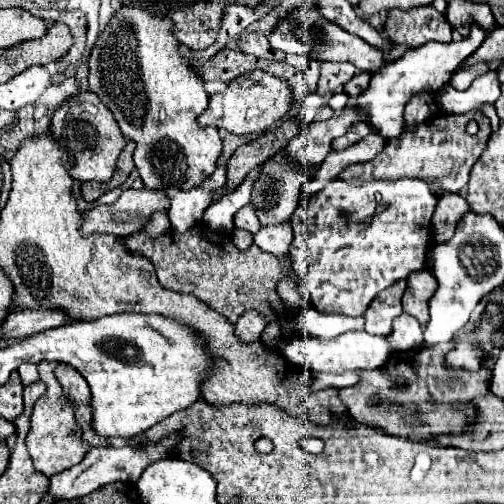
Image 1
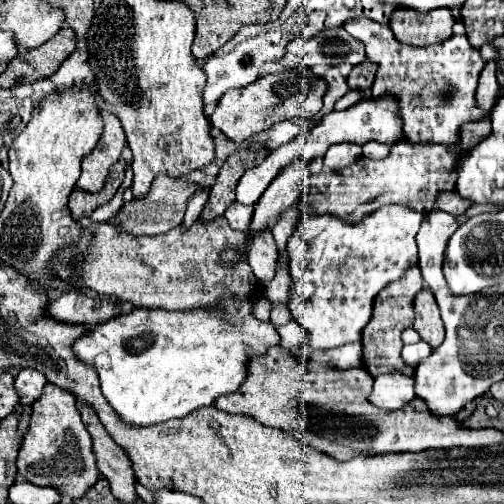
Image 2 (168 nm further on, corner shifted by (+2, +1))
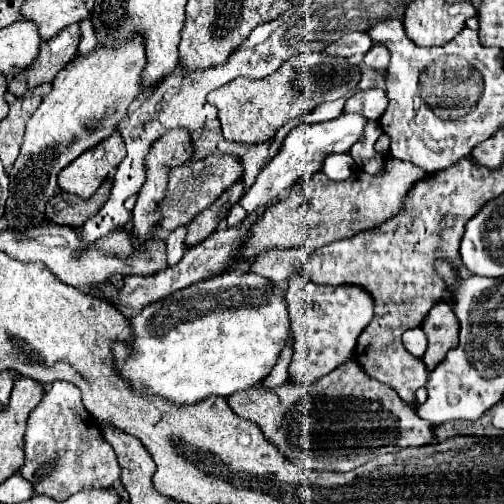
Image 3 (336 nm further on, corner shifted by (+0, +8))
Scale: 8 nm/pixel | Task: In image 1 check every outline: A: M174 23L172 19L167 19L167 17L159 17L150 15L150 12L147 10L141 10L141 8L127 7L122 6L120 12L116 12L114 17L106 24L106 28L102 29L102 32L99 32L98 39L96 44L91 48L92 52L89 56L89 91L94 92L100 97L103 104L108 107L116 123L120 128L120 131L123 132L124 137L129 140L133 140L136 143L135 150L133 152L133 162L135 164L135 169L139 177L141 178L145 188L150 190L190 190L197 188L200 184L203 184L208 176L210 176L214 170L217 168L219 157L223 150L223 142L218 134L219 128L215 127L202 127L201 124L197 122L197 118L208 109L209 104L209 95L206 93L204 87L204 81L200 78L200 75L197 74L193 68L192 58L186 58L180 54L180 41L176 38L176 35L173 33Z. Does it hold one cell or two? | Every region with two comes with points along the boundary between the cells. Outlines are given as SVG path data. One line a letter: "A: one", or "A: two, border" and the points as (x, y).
A: one

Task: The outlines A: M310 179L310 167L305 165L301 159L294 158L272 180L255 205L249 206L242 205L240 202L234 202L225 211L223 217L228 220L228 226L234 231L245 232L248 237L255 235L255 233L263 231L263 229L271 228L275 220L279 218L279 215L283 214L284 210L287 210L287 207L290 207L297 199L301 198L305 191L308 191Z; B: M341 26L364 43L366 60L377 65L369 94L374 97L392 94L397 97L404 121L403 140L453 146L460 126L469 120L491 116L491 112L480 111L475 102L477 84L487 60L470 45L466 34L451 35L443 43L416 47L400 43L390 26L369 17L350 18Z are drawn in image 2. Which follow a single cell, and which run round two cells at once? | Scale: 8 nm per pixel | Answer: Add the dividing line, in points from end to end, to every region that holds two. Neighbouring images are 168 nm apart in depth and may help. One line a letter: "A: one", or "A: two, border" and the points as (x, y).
A: two, border (253, 206), (253, 213), (247, 232)
B: one

